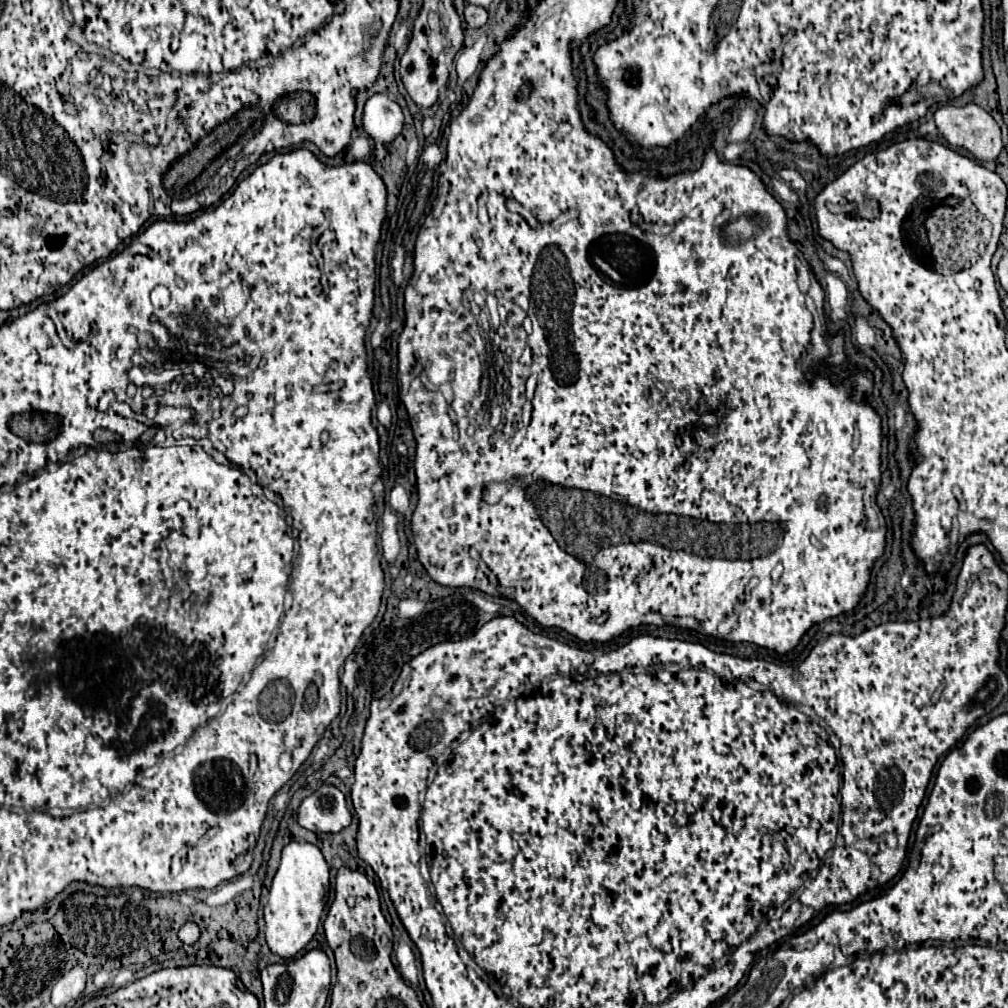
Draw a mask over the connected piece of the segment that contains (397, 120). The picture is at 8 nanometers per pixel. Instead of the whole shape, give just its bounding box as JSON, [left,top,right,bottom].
[361,95,403,143]

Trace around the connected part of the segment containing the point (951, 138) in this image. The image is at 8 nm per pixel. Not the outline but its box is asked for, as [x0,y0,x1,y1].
[935,103,1003,161]

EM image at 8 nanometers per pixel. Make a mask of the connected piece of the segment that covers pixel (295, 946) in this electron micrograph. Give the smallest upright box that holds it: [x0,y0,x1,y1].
[263,841,329,959]

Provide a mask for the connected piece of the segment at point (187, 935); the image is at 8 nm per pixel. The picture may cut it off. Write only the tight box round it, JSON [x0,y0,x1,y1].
[179,923,199,945]

